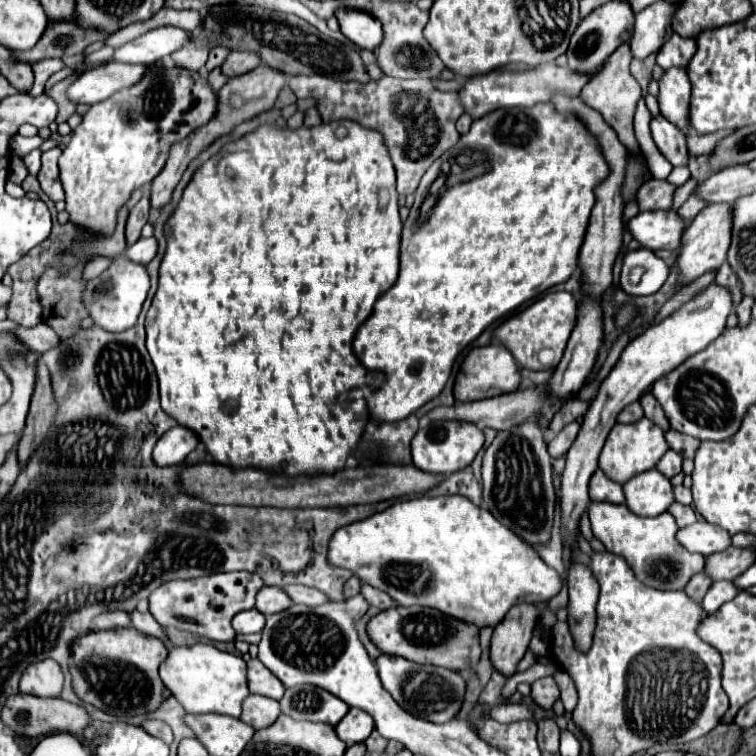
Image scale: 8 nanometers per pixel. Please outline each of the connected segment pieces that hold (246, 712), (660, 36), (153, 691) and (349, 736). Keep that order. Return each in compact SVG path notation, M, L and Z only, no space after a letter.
M248 695L244 699L244 709L240 719L246 721L248 725L252 725L254 729L262 729L272 725L278 717L280 717L280 703L264 697L264 695Z
M656 1L636 15L634 33L630 37L630 53L634 59L644 61L648 55L658 51L660 45L664 45L666 35L670 35L668 17L672 17L672 9L676 9L676 5Z
M134 627L90 631L72 643L70 673L76 695L108 715L134 717L154 713L164 701L164 683L158 677L160 663L168 649L156 637L148 637Z
M350 709L334 729L336 729L336 735L340 735L346 745L354 745L354 743L362 743L370 737L370 733L374 729L374 721L364 711Z

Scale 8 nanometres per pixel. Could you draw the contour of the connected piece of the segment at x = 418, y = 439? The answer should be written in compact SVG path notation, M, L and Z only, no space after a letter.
M434 421L418 429L412 439L412 461L420 471L432 475L450 475L466 469L484 445L484 433L476 425L456 421Z

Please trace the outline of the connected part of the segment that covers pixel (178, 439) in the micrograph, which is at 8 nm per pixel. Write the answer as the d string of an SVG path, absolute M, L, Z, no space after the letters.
M176 425L160 437L160 441L154 447L154 461L164 467L164 465L174 465L180 463L180 459L186 459L188 453L196 449L200 443L198 435L192 429L186 429L182 425Z

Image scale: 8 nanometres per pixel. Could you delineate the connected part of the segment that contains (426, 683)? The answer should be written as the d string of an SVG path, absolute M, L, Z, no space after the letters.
M380 653L376 657L376 667L384 689L394 697L394 701L402 709L406 709L414 717L432 723L444 723L454 719L454 715L458 713L464 699L464 679L456 671L448 671L444 667L434 667L434 665L420 665L388 653Z

